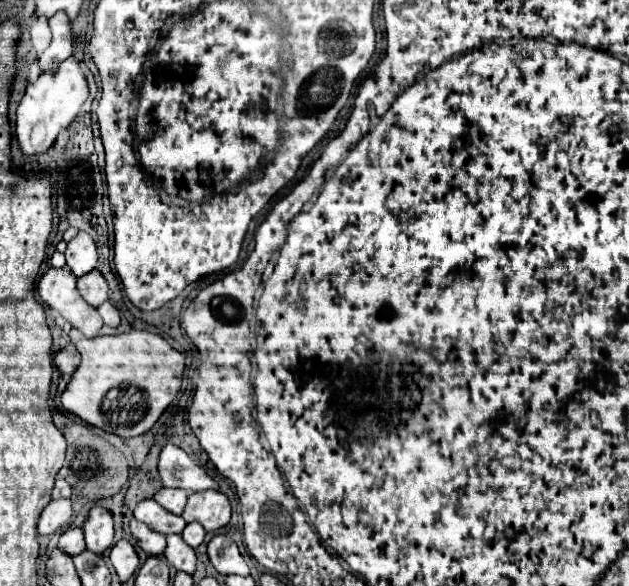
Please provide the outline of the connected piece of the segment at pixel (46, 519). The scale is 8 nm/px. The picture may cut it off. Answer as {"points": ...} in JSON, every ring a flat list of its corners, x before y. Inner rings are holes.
{"points":[[55,499,51,501,39,519,37,531,39,535,51,535,61,531,63,527,67,527,71,523,71,499]]}

